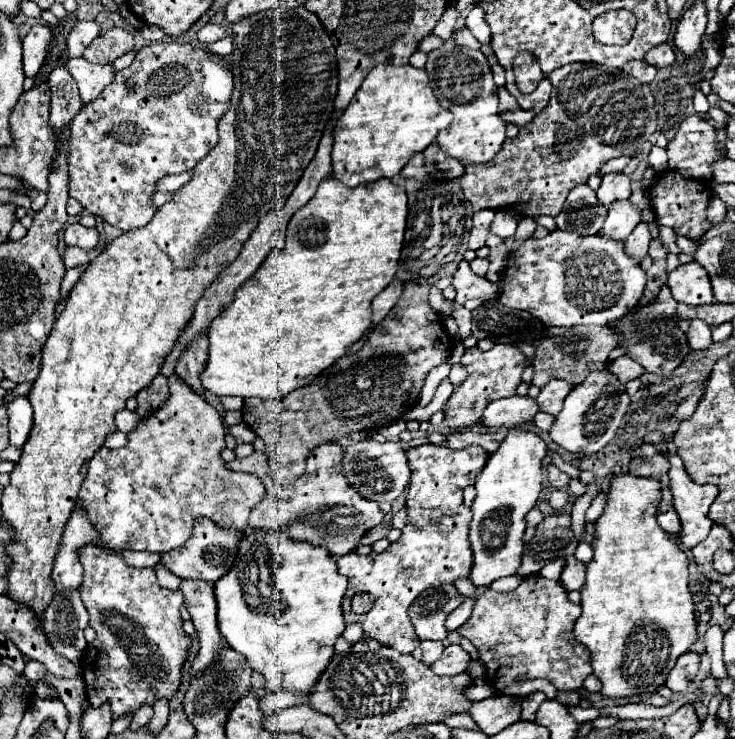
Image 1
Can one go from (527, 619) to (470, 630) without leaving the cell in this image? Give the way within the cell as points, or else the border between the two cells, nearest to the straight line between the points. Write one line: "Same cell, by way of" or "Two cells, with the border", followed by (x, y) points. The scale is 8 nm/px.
Same cell, by way of (499, 620)

